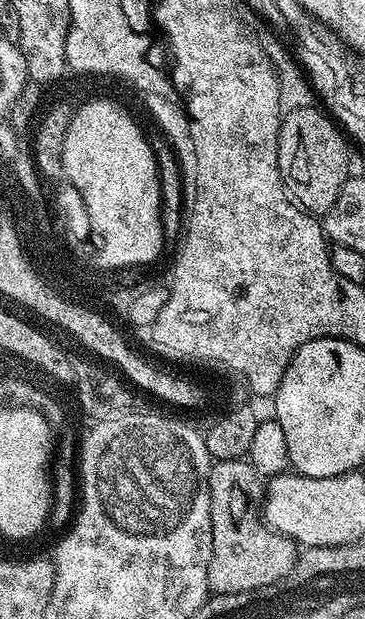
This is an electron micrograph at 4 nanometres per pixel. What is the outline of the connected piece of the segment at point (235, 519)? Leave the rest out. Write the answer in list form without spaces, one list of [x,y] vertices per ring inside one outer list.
[[[245,458],[211,462],[208,477],[212,517],[212,561],[208,585],[215,595],[258,592],[279,581],[298,560],[299,548],[288,535],[267,527],[259,511],[263,480]]]

